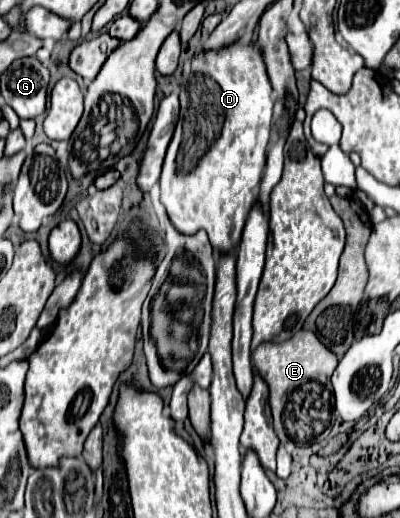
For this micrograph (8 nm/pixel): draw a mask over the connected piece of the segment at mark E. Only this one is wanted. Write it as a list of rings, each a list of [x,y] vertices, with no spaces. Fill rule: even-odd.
[[[298,331],[296,335],[292,335],[292,339],[286,339],[286,341],[282,341],[282,343],[266,341],[266,343],[262,343],[262,345],[258,345],[258,349],[256,349],[254,355],[252,355],[252,361],[254,361],[254,365],[258,367],[262,379],[264,379],[264,381],[268,383],[268,387],[270,387],[270,407],[272,407],[272,415],[274,415],[274,429],[276,429],[276,435],[278,435],[280,443],[282,443],[282,445],[294,445],[294,447],[298,447],[298,443],[304,443],[304,441],[298,441],[298,437],[292,437],[290,429],[286,429],[286,423],[284,423],[284,407],[286,407],[286,405],[322,405],[322,437],[328,437],[326,431],[330,429],[330,421],[332,421],[332,385],[330,385],[330,375],[334,373],[334,369],[336,369],[336,365],[338,365],[338,357],[336,357],[326,345],[322,345],[322,343],[318,341],[318,337],[316,337],[312,331]]]

